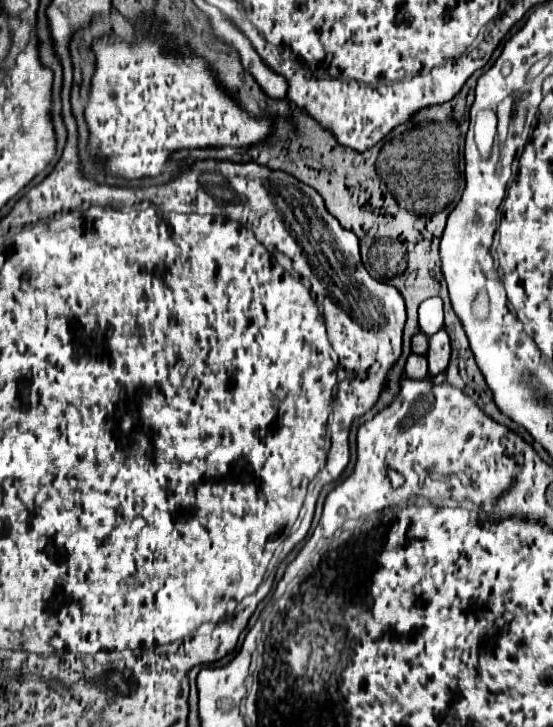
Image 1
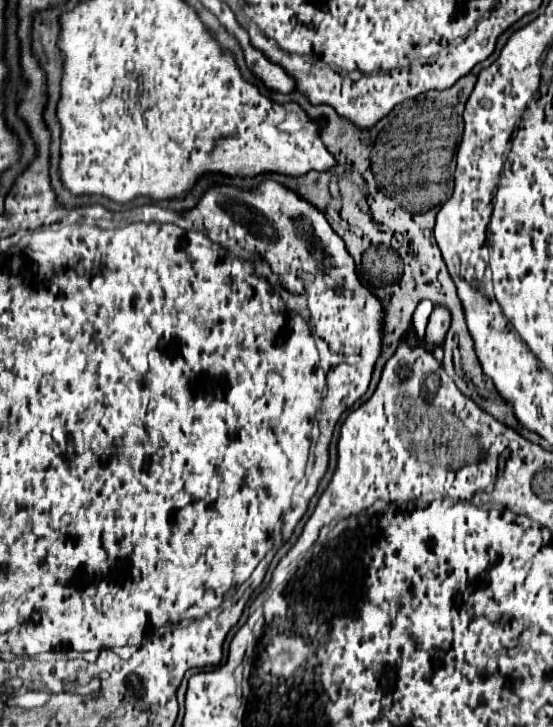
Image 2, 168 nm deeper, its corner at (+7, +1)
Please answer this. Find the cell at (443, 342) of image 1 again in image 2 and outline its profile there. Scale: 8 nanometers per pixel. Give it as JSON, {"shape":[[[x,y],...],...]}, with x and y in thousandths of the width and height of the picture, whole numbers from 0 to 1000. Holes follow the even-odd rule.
{"shape":[[[787,420],[776,444],[772,444],[772,461],[769,461],[769,475],[776,477],[776,483],[783,483],[787,475],[797,475],[805,466],[805,458],[816,447],[816,431],[808,422],[801,420]]]}

